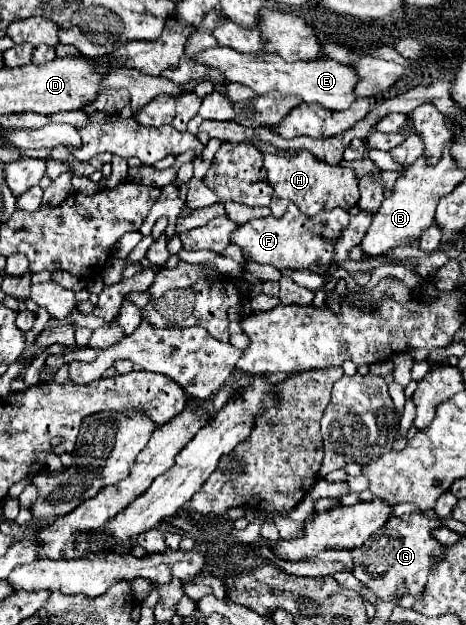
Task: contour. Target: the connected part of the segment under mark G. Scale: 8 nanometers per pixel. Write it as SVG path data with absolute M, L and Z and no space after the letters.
M436 511L426 513L408 513L402 517L390 517L364 547L356 547L352 557L356 559L354 577L372 589L382 601L390 601L398 595L418 595L432 567L438 567L444 561L446 545L434 539L434 531L440 527Z

